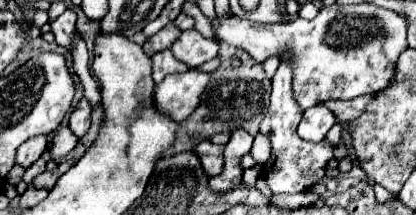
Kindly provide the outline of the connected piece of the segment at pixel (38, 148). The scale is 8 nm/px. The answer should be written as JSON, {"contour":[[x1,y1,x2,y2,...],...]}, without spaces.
{"contour":[[37,135,37,137,21,143,21,147,17,149,17,163,27,169,33,161,37,161,43,155,45,149,47,149,47,137]]}

